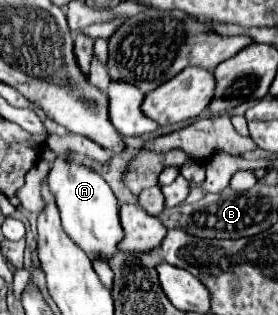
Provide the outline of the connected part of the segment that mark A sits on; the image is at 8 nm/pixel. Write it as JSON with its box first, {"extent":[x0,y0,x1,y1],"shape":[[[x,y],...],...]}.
{"extent":[47,158,123,258],"shape":[[[55,158],[53,168],[47,176],[47,184],[51,194],[55,196],[57,208],[61,212],[63,230],[89,254],[105,254],[107,258],[117,252],[117,242],[123,238],[121,222],[119,222],[119,204],[109,188],[109,184],[87,164]]]}

